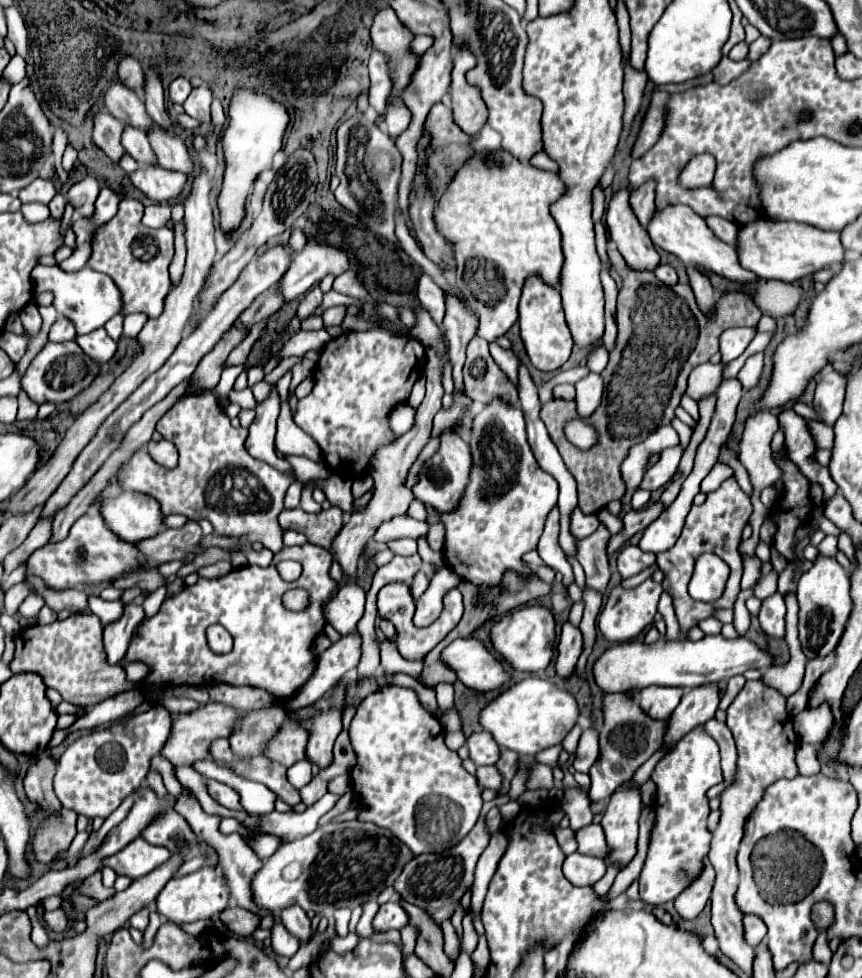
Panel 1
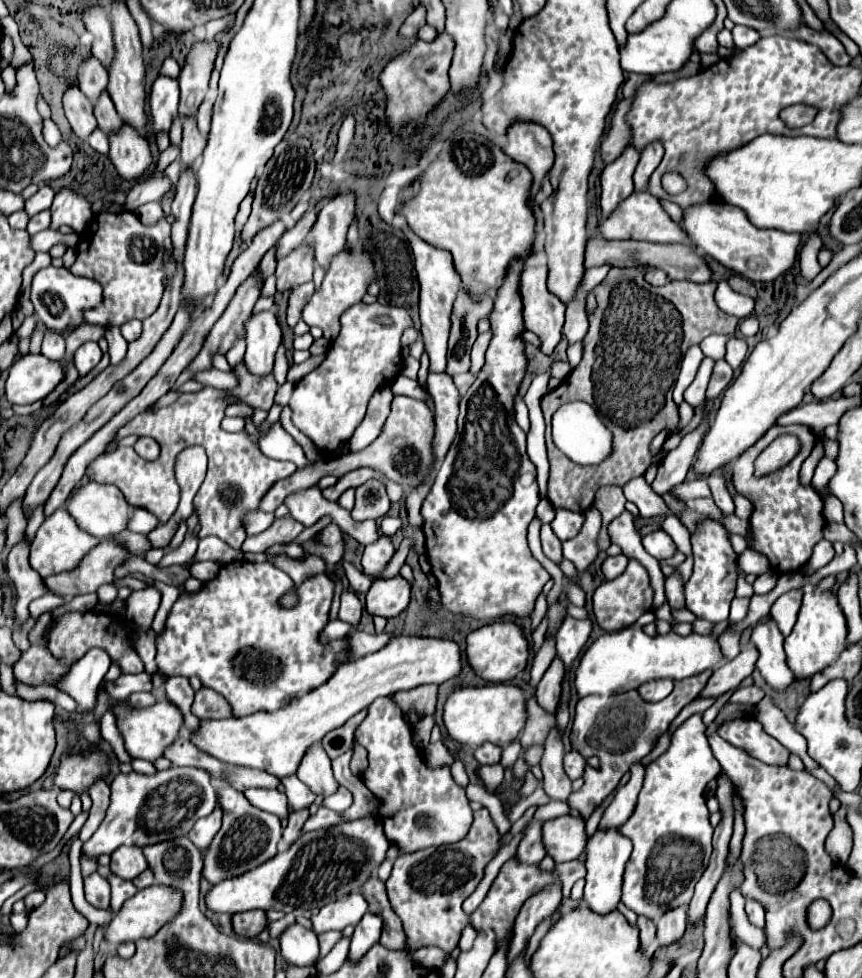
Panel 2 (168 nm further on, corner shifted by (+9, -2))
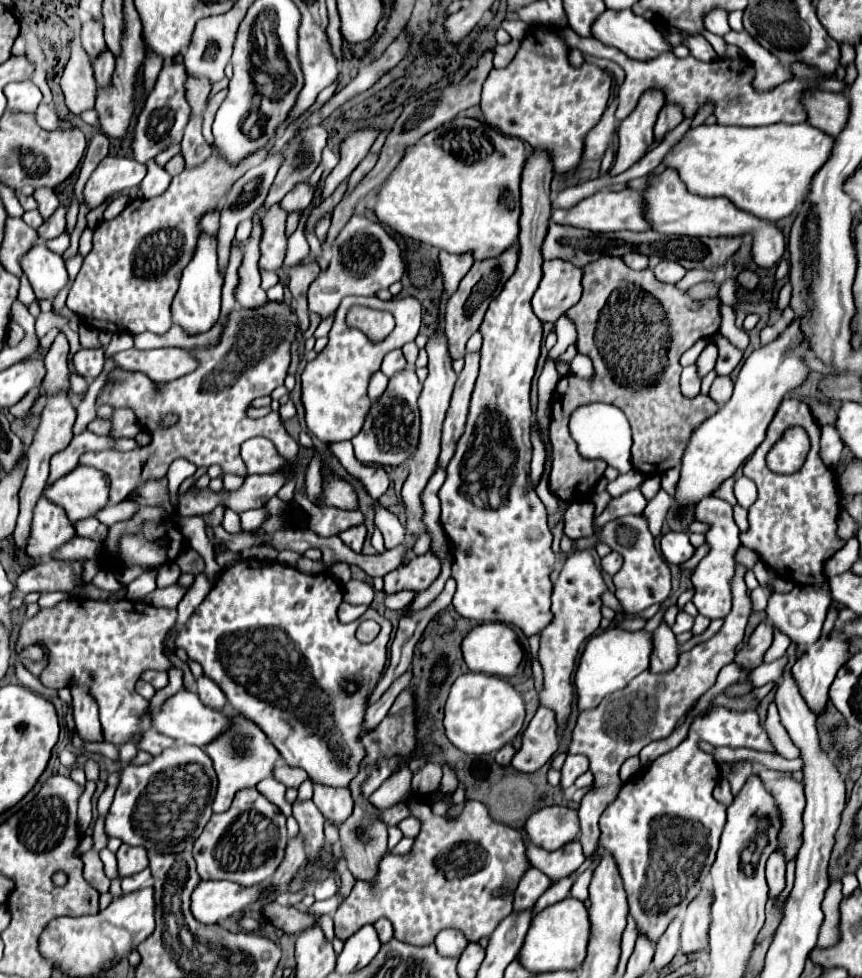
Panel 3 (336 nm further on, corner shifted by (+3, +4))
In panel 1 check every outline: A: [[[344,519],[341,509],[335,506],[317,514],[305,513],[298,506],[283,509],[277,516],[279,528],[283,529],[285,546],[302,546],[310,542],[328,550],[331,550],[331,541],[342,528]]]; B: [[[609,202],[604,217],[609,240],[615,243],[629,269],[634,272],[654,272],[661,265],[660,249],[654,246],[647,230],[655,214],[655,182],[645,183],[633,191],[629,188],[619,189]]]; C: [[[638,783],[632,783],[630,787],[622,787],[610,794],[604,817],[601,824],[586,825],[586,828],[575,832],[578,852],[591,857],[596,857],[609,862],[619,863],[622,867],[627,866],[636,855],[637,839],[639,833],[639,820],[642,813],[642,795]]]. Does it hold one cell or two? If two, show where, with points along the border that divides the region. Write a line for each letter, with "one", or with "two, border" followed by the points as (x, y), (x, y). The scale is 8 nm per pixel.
A: two, border (283, 531), (293, 529), (304, 535), (308, 542)
B: two, border (632, 191), (628, 198), (630, 210), (638, 223), (646, 230)
C: two, border (601, 823), (605, 841), (611, 849), (607, 859)

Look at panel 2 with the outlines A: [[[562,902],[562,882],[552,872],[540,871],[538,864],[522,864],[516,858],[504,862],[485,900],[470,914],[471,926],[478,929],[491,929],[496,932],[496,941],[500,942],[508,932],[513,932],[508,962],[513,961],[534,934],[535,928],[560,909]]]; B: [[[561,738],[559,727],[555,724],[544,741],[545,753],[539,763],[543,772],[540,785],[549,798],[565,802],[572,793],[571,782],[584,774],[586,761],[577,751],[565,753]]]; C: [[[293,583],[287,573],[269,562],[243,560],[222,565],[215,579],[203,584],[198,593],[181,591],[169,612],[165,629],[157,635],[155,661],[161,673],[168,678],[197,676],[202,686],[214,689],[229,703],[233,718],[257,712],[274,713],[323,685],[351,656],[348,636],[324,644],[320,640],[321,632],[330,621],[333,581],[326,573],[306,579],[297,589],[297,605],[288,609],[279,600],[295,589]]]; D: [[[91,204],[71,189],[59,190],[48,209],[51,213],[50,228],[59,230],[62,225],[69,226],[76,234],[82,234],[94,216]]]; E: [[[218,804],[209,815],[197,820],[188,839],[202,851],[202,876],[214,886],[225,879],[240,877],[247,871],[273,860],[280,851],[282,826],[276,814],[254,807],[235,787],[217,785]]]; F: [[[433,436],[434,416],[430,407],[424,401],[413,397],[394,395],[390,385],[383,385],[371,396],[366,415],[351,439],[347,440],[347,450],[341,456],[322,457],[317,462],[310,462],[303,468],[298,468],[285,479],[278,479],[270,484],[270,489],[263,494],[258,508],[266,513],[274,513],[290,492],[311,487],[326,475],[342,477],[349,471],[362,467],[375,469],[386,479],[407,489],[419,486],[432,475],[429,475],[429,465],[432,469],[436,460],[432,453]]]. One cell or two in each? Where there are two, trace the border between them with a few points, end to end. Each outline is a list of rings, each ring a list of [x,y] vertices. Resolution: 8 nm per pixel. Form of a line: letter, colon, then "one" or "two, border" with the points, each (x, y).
A: two, border (555, 876), (552, 882), (547, 883), (532, 894), (521, 905), (514, 918), (511, 930)
B: two, border (566, 753), (562, 759), (562, 766), (566, 776), (571, 781)
C: one
D: one
E: two, border (217, 804), (221, 809), (221, 823), (217, 832), (202, 852)
F: two, border (393, 394), (389, 404), (388, 415), (375, 438), (363, 448), (354, 451), (347, 450)

